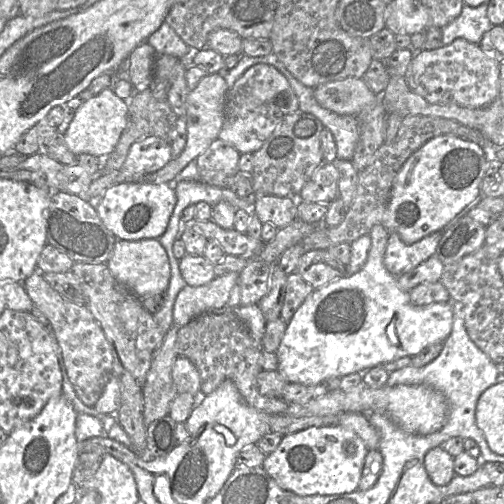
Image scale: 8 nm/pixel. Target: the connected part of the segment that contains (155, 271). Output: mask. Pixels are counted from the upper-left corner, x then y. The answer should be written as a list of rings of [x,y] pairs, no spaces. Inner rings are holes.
[[[117,239],[107,266],[116,279],[139,298],[166,291],[168,288],[171,276],[169,258],[158,239]]]

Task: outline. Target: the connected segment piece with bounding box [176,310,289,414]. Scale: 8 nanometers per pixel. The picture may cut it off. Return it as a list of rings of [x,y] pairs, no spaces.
[[[232,311],[216,314],[203,313],[179,328],[176,339],[178,356],[185,356],[200,373],[201,391],[212,393],[223,381],[230,379],[236,385],[244,401],[269,414],[286,414],[289,403],[282,398],[268,397],[259,393],[257,376],[263,370],[259,357],[262,343],[253,338],[246,324]]]

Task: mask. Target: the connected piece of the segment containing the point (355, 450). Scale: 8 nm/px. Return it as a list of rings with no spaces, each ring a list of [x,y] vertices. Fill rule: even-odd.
[[[342,425],[309,427],[285,435],[277,449],[267,455],[262,466],[282,489],[297,495],[343,494],[358,490],[369,450],[353,430]]]

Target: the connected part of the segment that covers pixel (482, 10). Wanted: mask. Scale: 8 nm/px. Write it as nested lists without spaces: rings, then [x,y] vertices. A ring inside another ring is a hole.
[[[488,3],[478,7],[464,5],[460,15],[442,28],[442,45],[446,46],[459,38],[479,44],[483,35],[493,28],[487,16]]]

